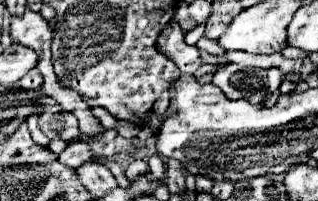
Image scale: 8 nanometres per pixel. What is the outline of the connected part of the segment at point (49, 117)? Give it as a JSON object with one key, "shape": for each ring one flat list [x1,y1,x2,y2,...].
{"shape":[[44,110,40,114,40,128,42,132,54,140,76,140,78,138,78,124,76,124,76,116,72,116,72,112,52,112,52,110]]}

